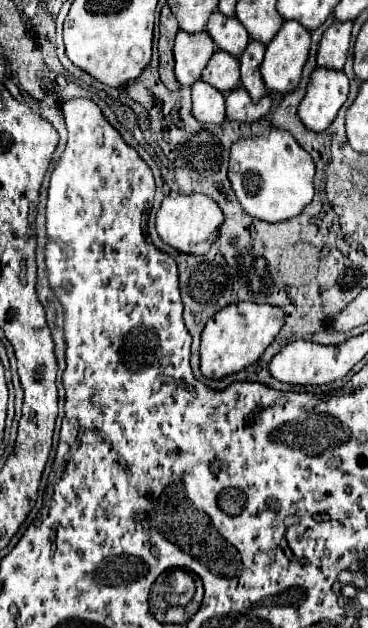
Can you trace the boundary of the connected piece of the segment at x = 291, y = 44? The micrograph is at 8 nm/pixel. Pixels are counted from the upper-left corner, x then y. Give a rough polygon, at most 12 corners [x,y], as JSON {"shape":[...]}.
{"shape":[[284,21],[260,67],[266,89],[300,83],[310,31]]}

